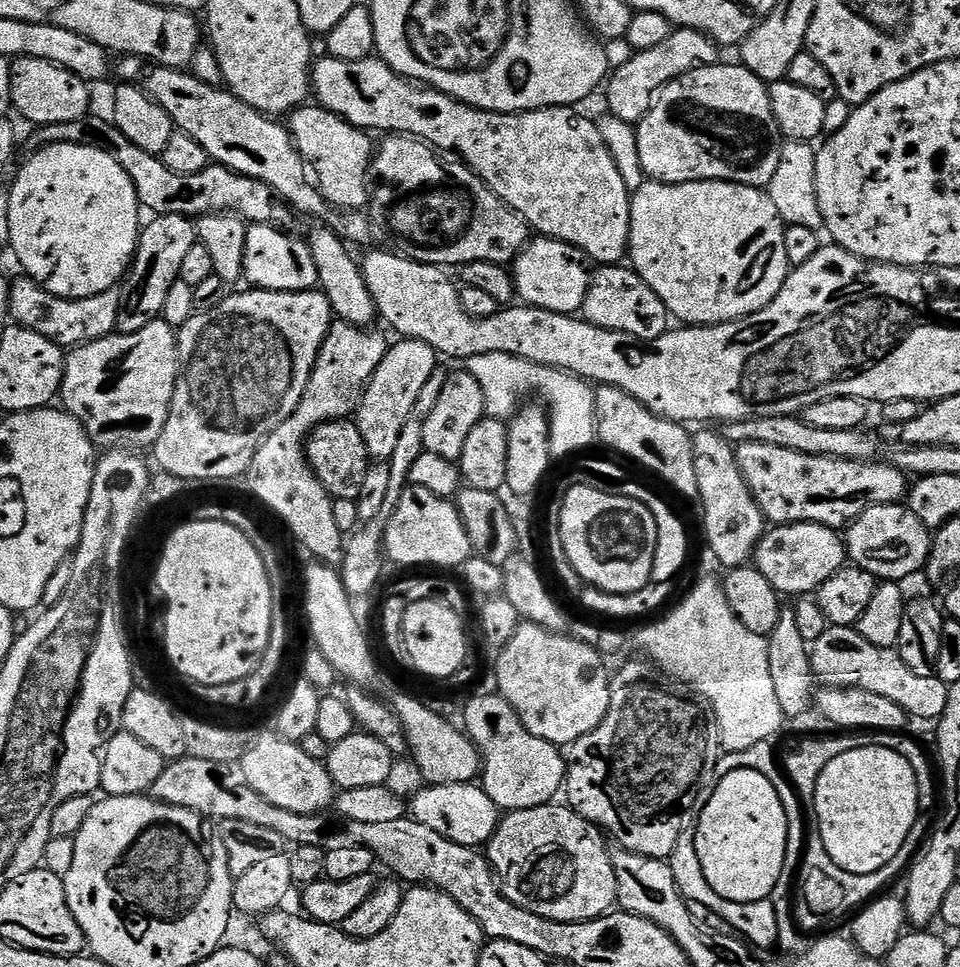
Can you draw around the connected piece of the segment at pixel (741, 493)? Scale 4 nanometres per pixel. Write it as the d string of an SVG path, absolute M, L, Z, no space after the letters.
M719 431L700 432L692 436L692 453L694 454L694 474L698 474L698 503L704 507L704 536L712 547L712 552L724 563L725 569L739 568L753 559L756 547L766 531L766 521L758 502L740 473L736 461L736 448L725 440Z

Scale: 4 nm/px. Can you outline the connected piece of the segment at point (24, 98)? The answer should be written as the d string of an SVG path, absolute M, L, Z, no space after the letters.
M25 56L15 57L11 61L11 66L10 94L13 109L17 113L20 111L32 123L32 126L74 122L74 118L89 115L89 85L82 78L70 74L70 70L54 62L46 62L42 58L26 58Z

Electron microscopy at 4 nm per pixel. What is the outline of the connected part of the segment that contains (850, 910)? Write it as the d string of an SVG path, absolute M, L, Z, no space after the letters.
M921 814L916 817L914 826L910 830L910 834L908 835L908 837L906 838L906 842L904 843L903 850L901 850L900 853L898 853L898 855L895 856L895 858L893 858L893 860L891 860L890 863L887 864L887 866L885 868L883 868L882 870L878 870L874 874L850 874L846 870L842 870L842 866L838 866L838 862L834 862L834 858L830 858L830 854L828 853L828 851L826 850L826 846L822 842L822 834L820 833L820 831L812 830L812 833L810 833L808 836L808 845L804 844L803 848L802 848L803 849L803 860L800 863L799 871L798 871L798 879L800 878L800 889L798 889L796 892L796 910L794 909L795 923L797 925L799 925L799 927L801 929L802 929L802 927L804 927L805 930L808 932L816 932L817 931L816 933L819 933L821 930L824 930L824 929L819 930L819 928L824 928L827 926L827 924L836 924L839 922L840 919L843 918L843 916L849 915L848 917L851 917L853 915L853 913L855 913L857 910L863 908L865 904L877 899L877 897L879 897L881 895L881 893L883 893L885 891L885 889L887 889L884 887L886 887L887 884L890 883L891 880L894 879L895 876L899 874L900 871L902 871L901 873L903 873L905 871L905 869L907 869L909 867L909 865L911 865L913 863L914 857L917 855L917 853L919 853L922 845L925 843L926 837L929 835L929 832L930 832L930 823L928 824L928 820L927 820L926 816L927 815Z

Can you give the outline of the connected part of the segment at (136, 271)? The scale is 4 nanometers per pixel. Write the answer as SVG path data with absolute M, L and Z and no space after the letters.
M178 214L153 215L152 221L143 225L140 239L136 241L136 255L119 285L118 322L116 332L137 332L151 320L157 319L166 306L166 294L170 286L179 280L182 261L190 246L198 243L195 223L189 217Z

